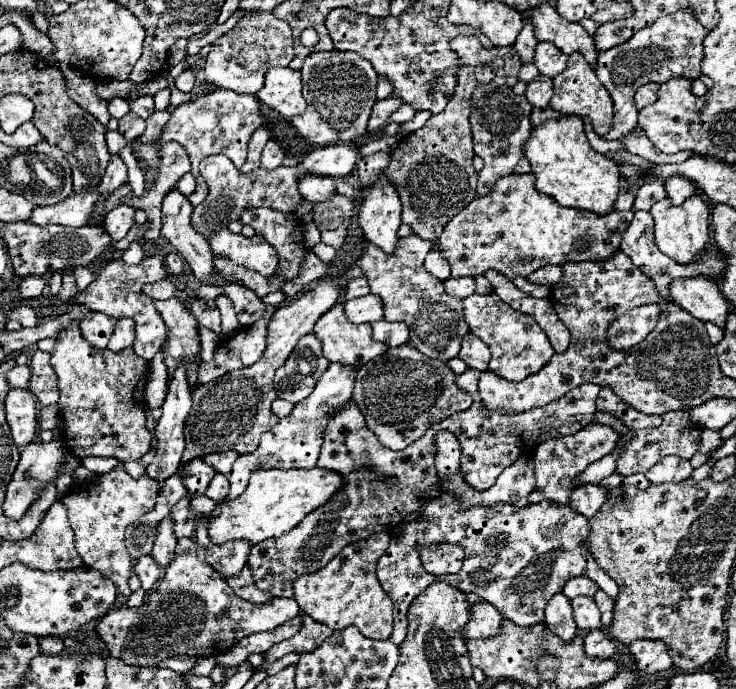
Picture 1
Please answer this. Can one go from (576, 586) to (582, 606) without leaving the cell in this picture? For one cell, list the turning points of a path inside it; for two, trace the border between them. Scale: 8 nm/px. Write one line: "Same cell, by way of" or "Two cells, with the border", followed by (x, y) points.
Two cells, with the border (571, 600), (575, 597), (580, 596), (587, 596), (593, 598)

